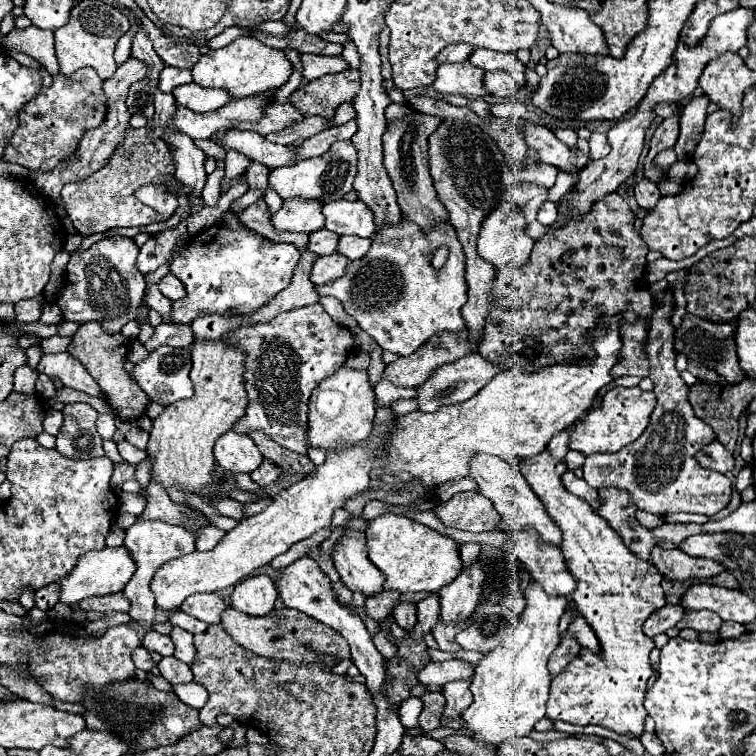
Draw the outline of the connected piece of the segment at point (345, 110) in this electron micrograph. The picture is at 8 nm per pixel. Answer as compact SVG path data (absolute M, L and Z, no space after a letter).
M341 104L341 108L339 108L339 116L337 116L337 114L333 116L331 126L345 124L345 122L349 122L351 118L355 118L355 108L353 108L353 104Z

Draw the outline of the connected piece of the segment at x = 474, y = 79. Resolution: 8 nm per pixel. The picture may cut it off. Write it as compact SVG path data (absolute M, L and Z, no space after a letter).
M471 62L441 64L437 68L437 78L433 82L433 88L439 94L461 94L469 100L485 98L489 92L485 92L483 74L485 72L481 68L475 68Z

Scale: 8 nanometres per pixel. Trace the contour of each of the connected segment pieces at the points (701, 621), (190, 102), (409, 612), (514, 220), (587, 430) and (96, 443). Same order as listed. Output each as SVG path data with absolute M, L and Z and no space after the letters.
M697 610L697 612L685 612L683 620L677 622L677 628L693 628L697 632L717 632L721 628L723 620L709 612L709 610Z
M195 82L177 86L173 90L173 96L179 106L187 106L195 112L211 112L211 110L217 110L223 104L229 104L235 100L235 96L229 96L229 92L225 92L221 88L201 88Z
M401 602L395 606L393 610L395 614L395 622L399 628L403 628L405 632L411 632L417 624L417 616L415 616L415 604L409 604L409 602Z
M503 200L481 224L481 232L477 238L477 254L483 260L491 262L495 268L501 268L507 264L513 264L519 268L525 266L525 262L529 262L529 254L533 248L533 240L523 232L525 226L527 226L527 222L525 222L521 210L513 202Z
M611 388L603 398L601 408L593 410L581 424L577 424L569 448L579 450L587 456L595 452L619 452L621 448L633 444L643 434L643 430L649 424L653 408L655 408L653 392L645 392L641 388Z
M65 404L65 422L57 434L57 450L67 458L99 458L105 456L101 436L97 436L97 410L89 404Z

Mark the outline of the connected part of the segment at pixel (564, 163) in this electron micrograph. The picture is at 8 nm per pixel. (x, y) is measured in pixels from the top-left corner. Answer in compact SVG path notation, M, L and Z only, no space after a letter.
M519 120L521 130L525 132L525 142L529 148L533 148L539 154L541 162L553 164L561 170L581 170L589 160L583 156L583 152L571 152L569 146L559 142L555 134L549 128L543 128L539 124L533 124L529 120Z

